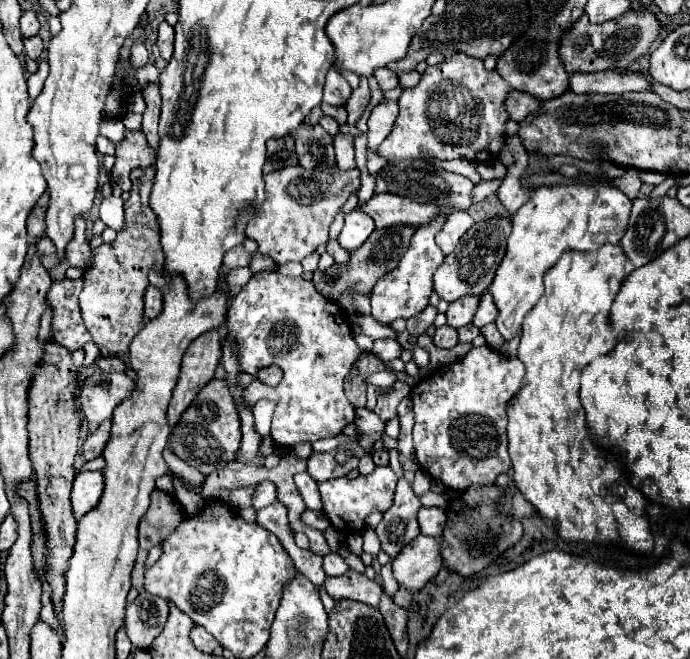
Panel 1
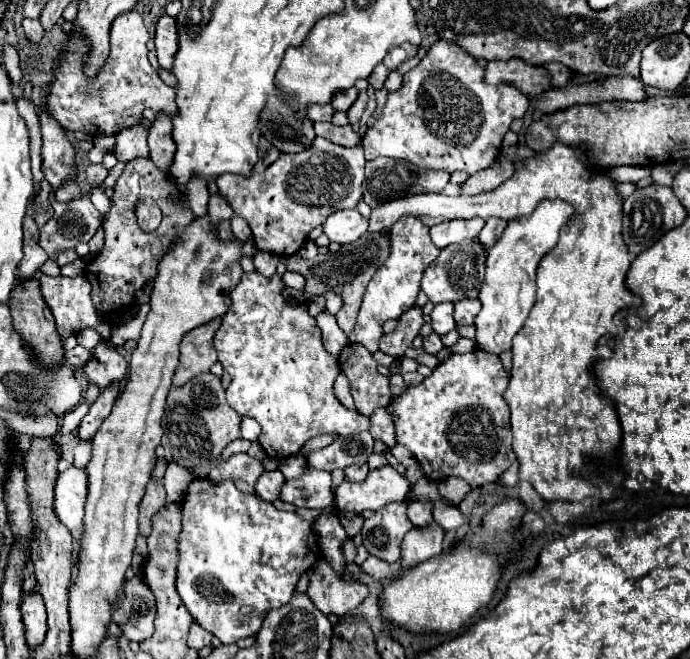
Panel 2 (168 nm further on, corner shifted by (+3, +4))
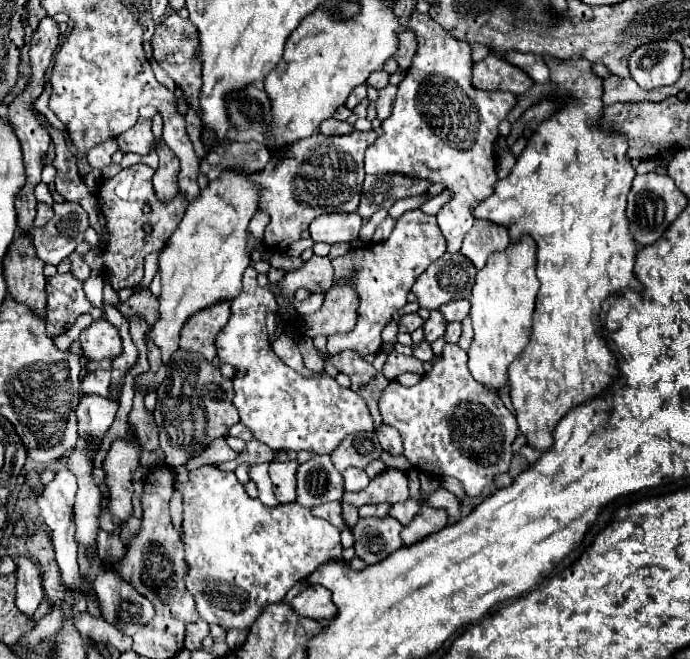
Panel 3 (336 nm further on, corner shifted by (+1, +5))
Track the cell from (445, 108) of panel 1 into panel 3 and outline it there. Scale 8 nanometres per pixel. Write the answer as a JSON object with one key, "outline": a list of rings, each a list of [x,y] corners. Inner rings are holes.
{"outline":[[[413,13],[409,17],[409,29],[415,29],[419,37],[419,47],[413,57],[411,67],[407,69],[405,79],[399,83],[397,97],[393,101],[391,115],[381,121],[383,135],[367,147],[365,151],[365,171],[371,175],[377,173],[403,173],[409,177],[427,179],[431,183],[443,183],[447,189],[453,191],[453,199],[437,213],[437,223],[441,233],[447,239],[447,251],[455,253],[461,249],[463,235],[473,227],[473,207],[479,201],[493,193],[493,185],[497,183],[495,173],[495,141],[499,139],[499,123],[507,119],[509,111],[517,103],[517,95],[499,93],[499,91],[479,91],[471,83],[473,75],[473,61],[471,61],[471,47],[465,41],[453,39],[447,35],[439,23],[435,23],[427,13]]]}

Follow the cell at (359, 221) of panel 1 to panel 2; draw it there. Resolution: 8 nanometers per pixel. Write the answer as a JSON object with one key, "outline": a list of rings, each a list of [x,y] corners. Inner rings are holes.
{"outline":[[[337,210],[323,222],[323,234],[331,242],[351,244],[367,232],[367,220],[357,210]]]}

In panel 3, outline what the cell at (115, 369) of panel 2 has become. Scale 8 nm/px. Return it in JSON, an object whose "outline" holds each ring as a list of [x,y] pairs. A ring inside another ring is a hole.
{"outline":[[[93,321],[87,329],[79,335],[83,357],[87,361],[103,361],[103,359],[117,359],[121,351],[121,337],[119,331],[109,321]]]}

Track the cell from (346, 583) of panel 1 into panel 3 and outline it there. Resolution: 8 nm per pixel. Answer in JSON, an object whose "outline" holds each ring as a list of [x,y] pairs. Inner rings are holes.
{"outline":[[[309,585],[291,601],[291,605],[299,615],[307,615],[319,621],[333,619],[337,615],[337,607],[331,599],[331,591],[325,589],[323,585]]]}

